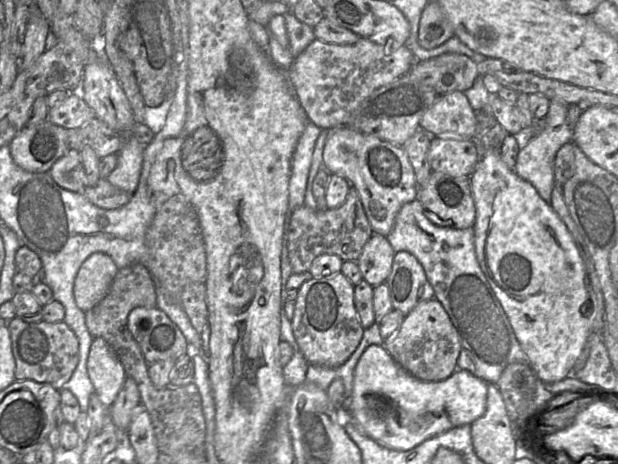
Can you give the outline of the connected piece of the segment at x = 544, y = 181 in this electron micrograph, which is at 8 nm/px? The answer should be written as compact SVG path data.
M559 99L550 100L550 108L547 115L541 119L539 130L534 135L524 136L521 132L518 136L520 151L514 167L514 172L522 179L530 182L538 194L550 203L552 190L555 185L554 161L558 150L566 143L573 142L573 130L568 124L568 107L572 103Z

